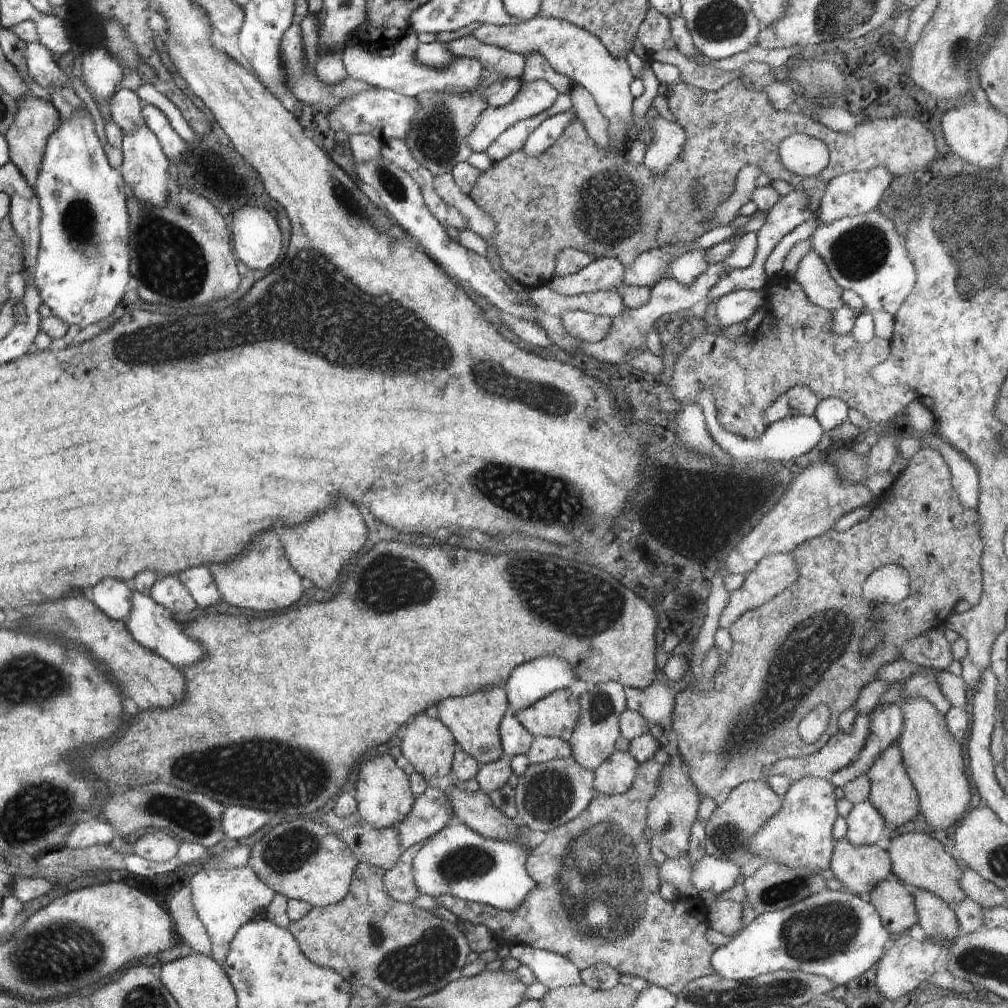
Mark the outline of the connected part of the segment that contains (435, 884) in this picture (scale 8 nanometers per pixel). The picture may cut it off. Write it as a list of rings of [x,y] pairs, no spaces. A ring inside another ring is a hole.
[[[466,823],[444,827],[415,852],[411,866],[415,885],[421,894],[454,898],[514,911],[533,889],[535,882],[527,873],[525,862],[530,854],[530,829],[519,823],[521,836],[512,841],[493,841],[474,832]]]

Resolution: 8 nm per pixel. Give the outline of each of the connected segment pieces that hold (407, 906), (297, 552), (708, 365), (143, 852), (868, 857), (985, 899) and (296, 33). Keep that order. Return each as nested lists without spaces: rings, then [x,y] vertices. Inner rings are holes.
[[[358,863],[350,885],[350,890],[344,897],[344,900],[329,907],[312,907],[312,910],[310,910],[304,918],[297,921],[290,921],[287,929],[288,932],[292,933],[292,936],[299,944],[300,950],[304,953],[304,956],[308,957],[308,960],[315,962],[321,967],[328,967],[335,970],[340,976],[343,976],[344,980],[347,980],[354,989],[368,987],[376,992],[381,999],[384,999],[385,1002],[407,1003],[439,991],[447,984],[462,977],[463,974],[461,970],[462,967],[466,965],[466,960],[468,960],[468,954],[470,954],[471,948],[464,933],[454,923],[446,919],[441,919],[437,915],[434,915],[432,911],[421,909],[412,903],[401,903],[394,900],[385,889],[385,872],[386,871],[379,866],[368,863]]]
[[[342,498],[324,513],[317,513],[316,517],[305,521],[304,525],[281,527],[276,524],[273,531],[279,536],[292,568],[302,578],[310,578],[314,586],[322,590],[334,588],[345,564],[362,551],[360,548],[364,548],[370,532],[358,508]]]
[[[776,273],[768,277],[766,286],[766,305],[777,318],[775,330],[770,335],[762,337],[754,336],[750,344],[732,342],[730,339],[720,337],[716,331],[692,340],[690,346],[678,356],[673,368],[672,385],[670,393],[683,404],[694,404],[697,393],[703,389],[713,392],[717,410],[717,419],[720,424],[734,436],[749,441],[759,439],[770,426],[765,421],[765,410],[776,403],[777,400],[792,387],[806,386],[819,396],[819,399],[838,397],[849,408],[860,410],[862,414],[872,422],[886,424],[894,419],[913,400],[917,399],[916,391],[908,385],[881,385],[871,375],[871,370],[883,363],[891,352],[891,342],[874,335],[872,340],[859,343],[852,333],[840,335],[836,338],[832,325],[832,311],[812,304],[806,296],[804,289],[792,278],[784,276],[784,273]]]
[[[152,829],[138,838],[131,851],[139,857],[163,863],[177,854],[178,839],[162,829]]]
[[[845,838],[835,843],[829,869],[846,891],[865,897],[893,872],[884,849],[878,845],[852,846]]]
[[[960,862],[959,867],[963,872],[959,885],[968,899],[977,902],[984,909],[1004,906],[1006,897],[1001,888],[984,880],[977,872]]]
[[[290,25],[290,28],[284,32],[279,42],[279,61],[281,62],[281,69],[285,78],[285,85],[287,92],[294,94],[300,105],[306,107],[306,104],[314,105],[318,104],[323,106],[329,111],[333,111],[338,108],[343,101],[355,97],[357,94],[363,93],[364,91],[378,91],[380,88],[374,85],[369,85],[361,80],[353,79],[352,77],[346,77],[339,85],[335,87],[329,87],[319,82],[317,75],[309,73],[306,68],[304,60],[304,49],[302,46],[302,36],[300,25]]]

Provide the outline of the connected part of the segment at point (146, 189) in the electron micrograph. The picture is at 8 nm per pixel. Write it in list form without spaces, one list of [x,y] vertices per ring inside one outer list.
[[[144,122],[135,133],[123,136],[120,149],[123,152],[123,163],[118,171],[130,190],[129,194],[145,205],[162,209],[167,204],[174,183],[168,172],[171,162],[164,154],[156,135]]]

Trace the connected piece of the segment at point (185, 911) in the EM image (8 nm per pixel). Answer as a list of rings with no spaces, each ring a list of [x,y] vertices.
[[[188,883],[174,894],[169,910],[178,940],[191,946],[196,953],[211,956],[211,938],[196,914]]]

